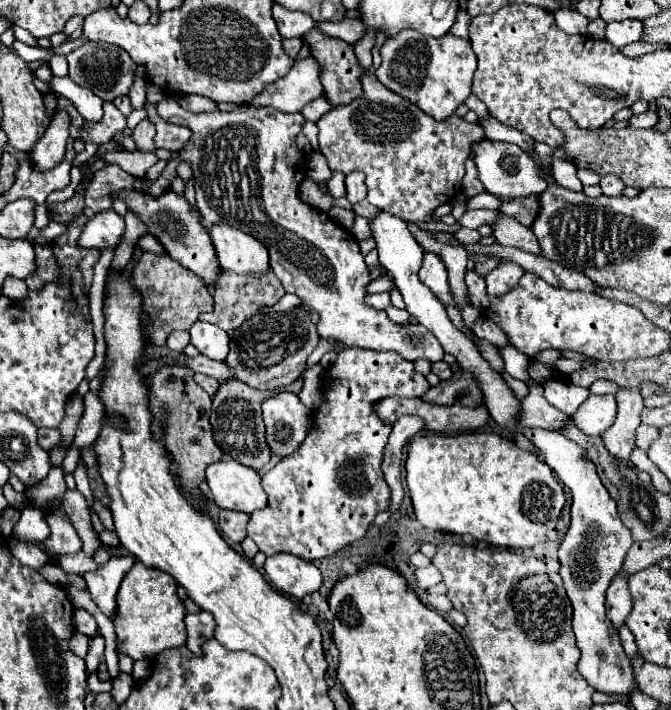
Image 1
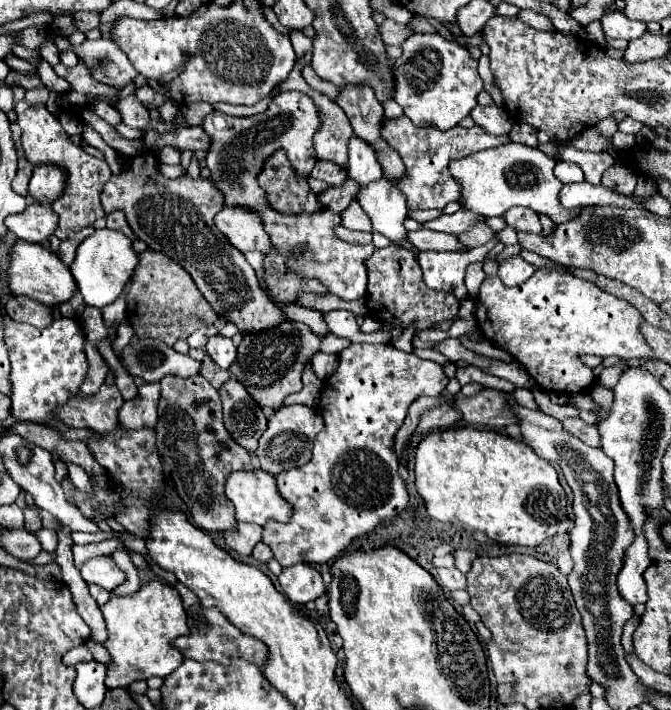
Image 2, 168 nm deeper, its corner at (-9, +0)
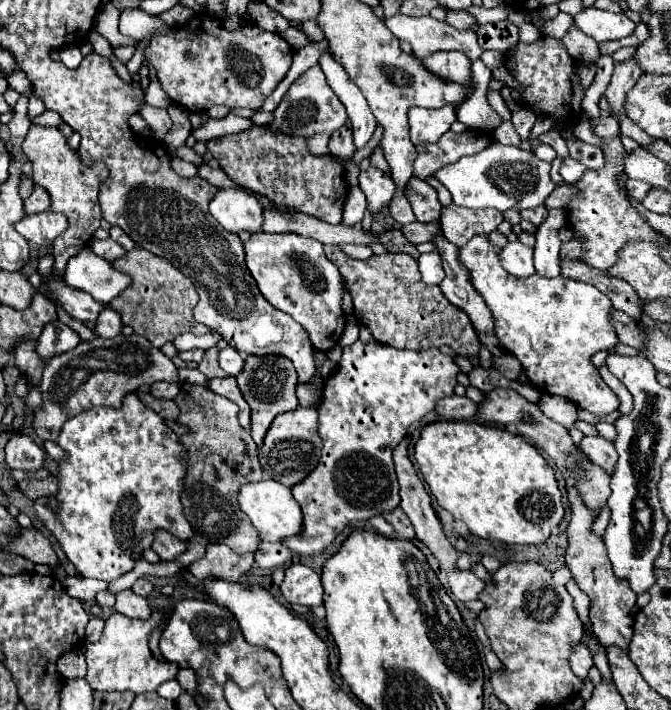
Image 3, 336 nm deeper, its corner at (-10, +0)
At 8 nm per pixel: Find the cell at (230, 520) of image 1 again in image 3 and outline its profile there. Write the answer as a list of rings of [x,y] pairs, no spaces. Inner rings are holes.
[[[208,544],[204,558],[192,562],[188,570],[198,580],[208,578],[208,576],[216,576],[224,580],[238,580],[242,574],[250,570],[252,564],[254,564],[252,554],[238,556],[230,548],[226,548],[226,544]]]

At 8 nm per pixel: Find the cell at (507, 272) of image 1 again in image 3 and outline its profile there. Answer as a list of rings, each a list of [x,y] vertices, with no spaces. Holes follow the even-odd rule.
[[[518,240],[502,248],[500,262],[502,262],[502,268],[514,278],[526,278],[536,272],[534,262],[532,262],[532,248],[520,244]]]

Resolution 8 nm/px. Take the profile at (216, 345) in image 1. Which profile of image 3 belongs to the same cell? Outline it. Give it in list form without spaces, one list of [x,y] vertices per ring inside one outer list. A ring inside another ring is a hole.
[[[224,346],[220,350],[220,366],[228,376],[236,376],[244,366],[244,358],[240,356],[240,352],[236,348]]]

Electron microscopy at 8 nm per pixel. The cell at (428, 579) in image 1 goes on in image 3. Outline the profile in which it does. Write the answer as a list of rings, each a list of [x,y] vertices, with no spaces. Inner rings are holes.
[[[458,570],[458,572],[448,572],[448,586],[452,590],[452,594],[466,602],[466,600],[476,600],[478,594],[482,592],[482,580],[476,578],[472,572],[466,570]]]

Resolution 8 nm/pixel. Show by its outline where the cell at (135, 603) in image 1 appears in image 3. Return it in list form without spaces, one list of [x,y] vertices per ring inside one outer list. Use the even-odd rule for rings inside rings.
[[[154,610],[150,614],[150,618],[146,618],[146,620],[136,620],[136,618],[128,618],[120,612],[112,612],[106,618],[100,640],[84,646],[84,656],[88,662],[86,680],[90,682],[90,686],[100,692],[132,690],[134,694],[140,694],[140,692],[154,692],[162,682],[176,678],[176,674],[180,670],[178,664],[158,660],[152,654],[150,644],[148,644],[150,634],[156,628],[160,628],[164,622],[166,622],[166,612],[162,612],[162,610]]]

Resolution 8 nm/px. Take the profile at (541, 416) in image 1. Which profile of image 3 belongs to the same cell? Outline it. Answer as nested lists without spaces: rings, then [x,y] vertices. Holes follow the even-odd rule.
[[[600,434],[596,436],[584,436],[582,442],[580,442],[580,448],[582,452],[598,466],[602,466],[608,474],[612,474],[612,468],[614,468],[614,462],[618,460],[618,454],[616,454],[616,448],[612,442],[608,442],[606,438],[602,438]]]

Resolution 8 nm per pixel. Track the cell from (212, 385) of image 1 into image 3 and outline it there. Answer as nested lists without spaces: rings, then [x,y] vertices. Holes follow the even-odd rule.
[[[214,346],[214,348],[208,348],[208,350],[204,352],[204,358],[202,358],[198,370],[206,376],[206,380],[224,378],[224,376],[226,376],[226,372],[222,372],[222,368],[220,368],[220,364],[218,364],[218,352],[220,352],[220,350],[218,350],[216,346]]]

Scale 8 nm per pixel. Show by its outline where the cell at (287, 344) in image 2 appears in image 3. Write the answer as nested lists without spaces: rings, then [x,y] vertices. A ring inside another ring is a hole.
[[[246,356],[246,364],[242,368],[242,372],[236,376],[238,380],[238,388],[244,394],[244,400],[250,404],[252,408],[252,438],[258,446],[262,446],[264,434],[270,428],[272,420],[280,414],[280,412],[288,412],[294,410],[298,406],[294,388],[298,384],[298,374],[294,372],[294,366],[290,364],[290,360],[286,360],[284,356]]]

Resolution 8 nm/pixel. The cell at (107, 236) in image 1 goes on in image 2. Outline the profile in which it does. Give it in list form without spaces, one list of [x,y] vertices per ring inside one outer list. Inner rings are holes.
[[[95,230],[89,238],[85,238],[75,254],[73,264],[69,266],[71,276],[77,282],[79,292],[87,306],[107,306],[111,304],[125,288],[129,278],[133,276],[137,264],[137,252],[131,246],[131,240],[117,230]]]

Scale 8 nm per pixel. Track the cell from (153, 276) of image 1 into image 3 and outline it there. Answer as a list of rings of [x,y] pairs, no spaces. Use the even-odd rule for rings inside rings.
[[[134,248],[122,258],[112,262],[114,268],[132,276],[132,284],[118,298],[110,302],[114,310],[122,314],[122,322],[132,326],[136,334],[146,336],[156,348],[162,348],[166,342],[172,342],[176,336],[190,332],[196,336],[208,334],[210,330],[204,324],[194,322],[194,306],[198,304],[198,294],[190,278],[176,270],[170,262],[154,256],[144,248]]]

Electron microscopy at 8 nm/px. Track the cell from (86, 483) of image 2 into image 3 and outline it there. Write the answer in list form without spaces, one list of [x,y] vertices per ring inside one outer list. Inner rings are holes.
[[[44,441],[43,447],[49,456],[58,462],[61,462],[66,458],[66,452],[53,441]]]

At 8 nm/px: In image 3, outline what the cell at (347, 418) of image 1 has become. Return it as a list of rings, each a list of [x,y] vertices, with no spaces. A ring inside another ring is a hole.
[[[356,340],[342,350],[342,360],[336,372],[326,378],[318,404],[322,456],[314,472],[292,488],[304,522],[300,534],[282,544],[294,556],[320,554],[344,528],[392,512],[400,504],[392,450],[406,436],[410,424],[432,412],[440,398],[454,392],[458,372],[454,360],[440,354],[438,348],[412,352]]]

